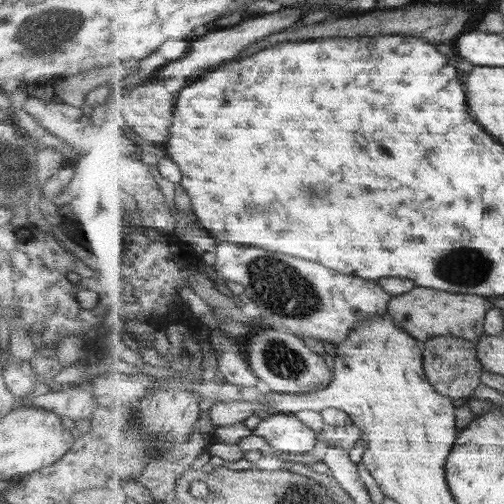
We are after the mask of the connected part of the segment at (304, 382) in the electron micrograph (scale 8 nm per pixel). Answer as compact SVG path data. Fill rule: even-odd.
M258 328L255 335L248 335L244 340L244 351L251 370L270 387L270 391L290 394L311 393L328 388L334 380L333 372L325 356L313 352L299 336L289 332L285 333L275 328Z

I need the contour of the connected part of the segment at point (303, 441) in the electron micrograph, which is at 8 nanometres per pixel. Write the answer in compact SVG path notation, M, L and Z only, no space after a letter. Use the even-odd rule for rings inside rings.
M270 414L258 423L251 434L268 442L270 450L292 455L316 453L318 434L294 415Z

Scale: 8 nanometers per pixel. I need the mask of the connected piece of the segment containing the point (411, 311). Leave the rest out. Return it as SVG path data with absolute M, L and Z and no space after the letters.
M417 286L411 292L394 296L390 300L388 313L395 320L395 324L399 324L405 332L422 343L437 336L457 336L457 338L469 339L473 344L477 344L479 338L486 335L484 324L487 311L491 307L493 307L493 302L489 302L484 296L455 294Z

